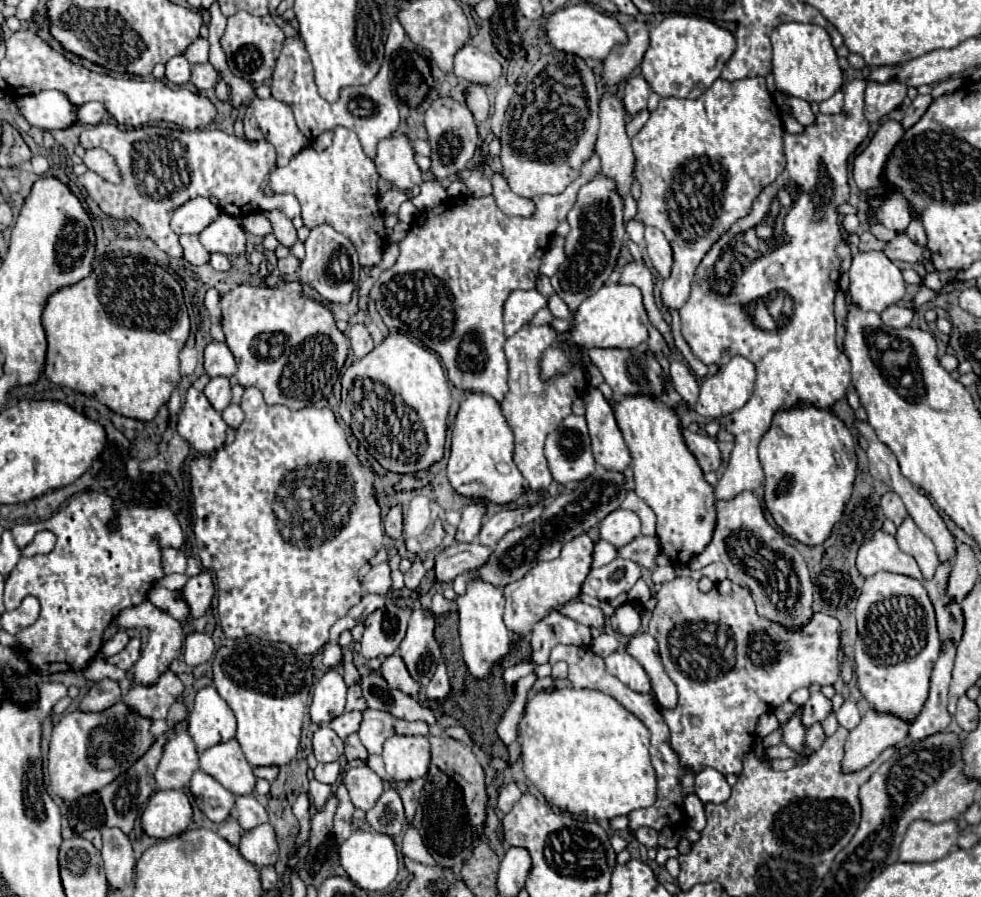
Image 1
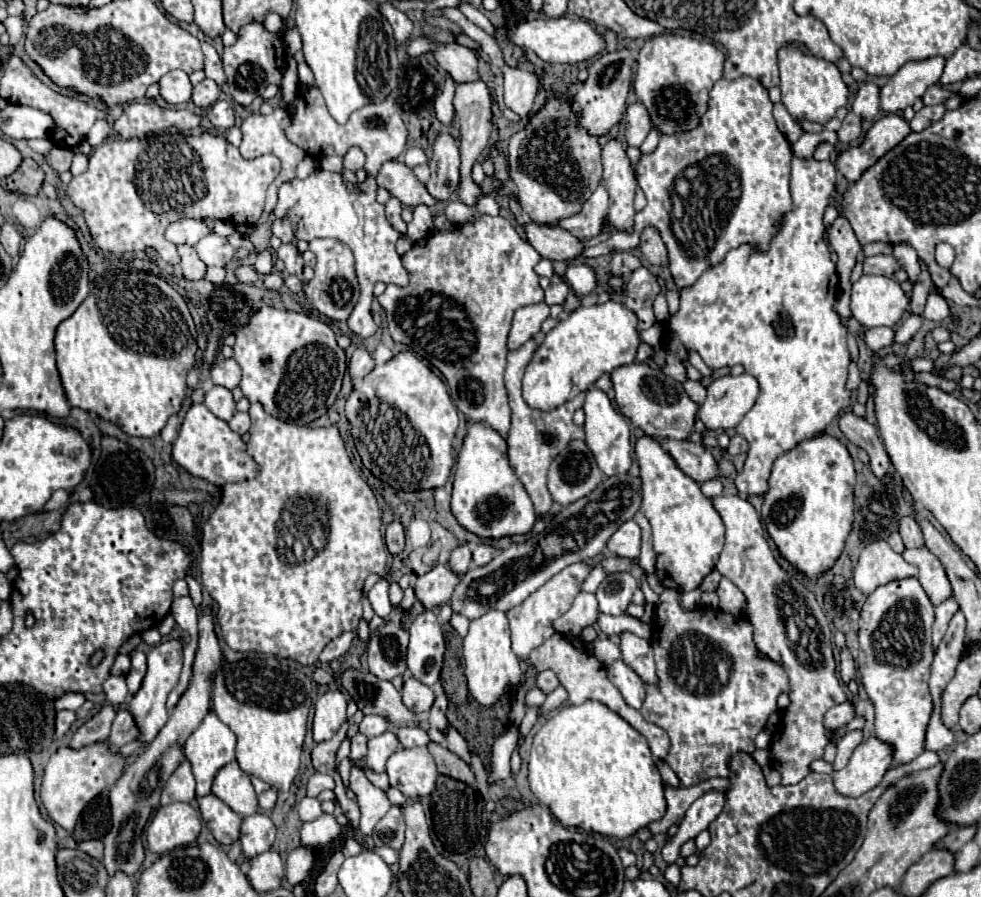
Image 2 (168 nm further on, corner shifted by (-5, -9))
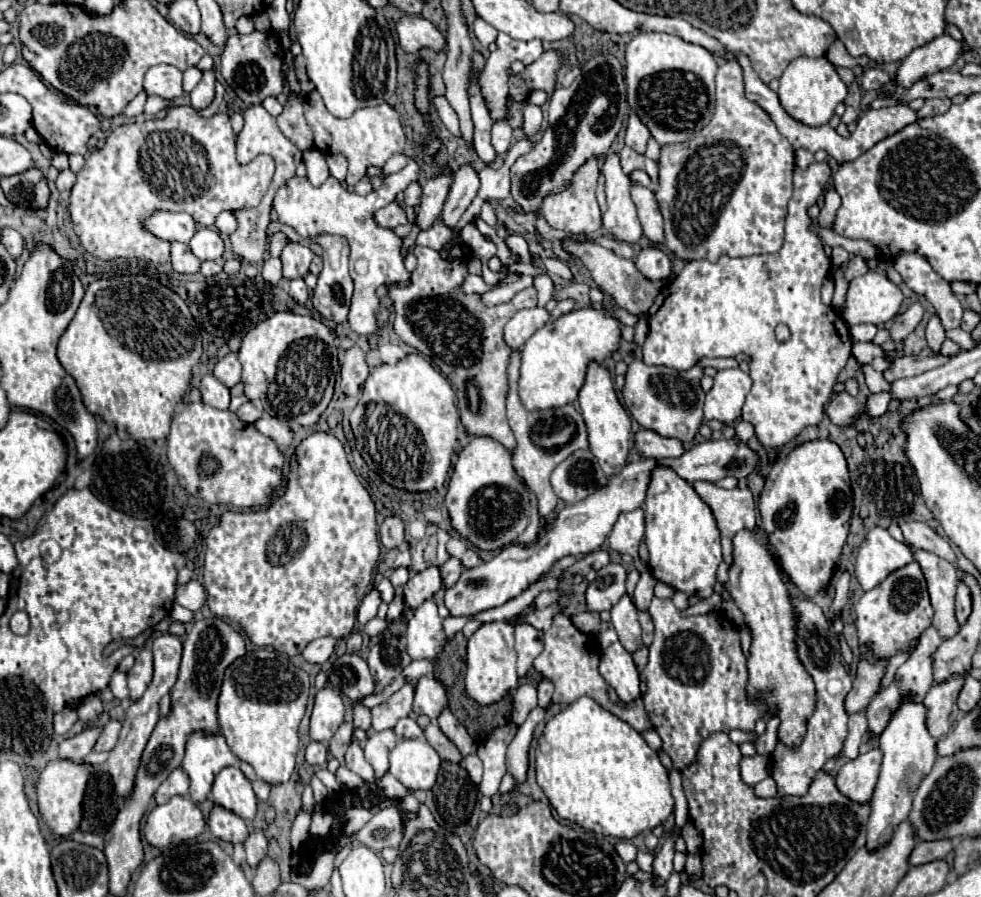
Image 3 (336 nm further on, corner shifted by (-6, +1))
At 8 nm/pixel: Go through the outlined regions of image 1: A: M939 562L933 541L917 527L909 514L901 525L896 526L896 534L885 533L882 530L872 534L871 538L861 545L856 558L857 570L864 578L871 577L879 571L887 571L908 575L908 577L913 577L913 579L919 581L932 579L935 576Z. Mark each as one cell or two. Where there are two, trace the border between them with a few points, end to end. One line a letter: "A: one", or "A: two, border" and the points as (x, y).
A: two, border (894, 534), (898, 546), (917, 563), (923, 580)

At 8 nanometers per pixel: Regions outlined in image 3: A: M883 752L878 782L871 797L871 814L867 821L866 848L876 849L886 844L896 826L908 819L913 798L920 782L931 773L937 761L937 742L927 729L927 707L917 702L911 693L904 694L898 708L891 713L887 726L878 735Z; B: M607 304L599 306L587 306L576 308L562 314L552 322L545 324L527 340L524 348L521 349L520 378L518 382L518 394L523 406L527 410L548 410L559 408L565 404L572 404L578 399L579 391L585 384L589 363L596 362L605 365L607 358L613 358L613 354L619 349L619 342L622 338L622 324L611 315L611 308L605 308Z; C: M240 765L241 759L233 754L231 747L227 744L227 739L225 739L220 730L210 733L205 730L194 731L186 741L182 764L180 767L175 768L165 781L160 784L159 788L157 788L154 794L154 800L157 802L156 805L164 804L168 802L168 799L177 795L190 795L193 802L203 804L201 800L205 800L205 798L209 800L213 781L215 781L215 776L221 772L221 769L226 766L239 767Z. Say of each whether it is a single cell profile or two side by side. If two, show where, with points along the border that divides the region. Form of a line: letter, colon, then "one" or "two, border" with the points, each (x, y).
A: one
B: one
C: two, border (179, 767), (188, 777), (189, 794)

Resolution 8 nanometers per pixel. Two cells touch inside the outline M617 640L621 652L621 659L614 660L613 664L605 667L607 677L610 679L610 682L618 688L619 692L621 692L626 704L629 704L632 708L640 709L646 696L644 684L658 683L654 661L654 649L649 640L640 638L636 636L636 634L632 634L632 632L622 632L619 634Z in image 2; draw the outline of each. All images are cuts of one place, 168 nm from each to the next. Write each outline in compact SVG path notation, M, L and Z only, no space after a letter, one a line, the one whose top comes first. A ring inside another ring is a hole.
M624 631L618 637L621 659L640 676L645 684L658 683L652 643L632 632Z
M623 659L614 660L613 664L605 667L610 682L621 692L626 704L640 709L644 702L646 692L640 676L628 666Z

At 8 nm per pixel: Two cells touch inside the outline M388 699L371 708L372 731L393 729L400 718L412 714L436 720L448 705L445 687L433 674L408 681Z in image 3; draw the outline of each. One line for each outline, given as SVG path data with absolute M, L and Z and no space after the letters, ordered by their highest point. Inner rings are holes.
M433 674L421 676L414 681L414 685L413 715L426 715L436 720L439 713L448 705L445 687Z
M408 681L387 702L371 708L372 731L393 729L400 718L412 715L414 689L414 681Z

